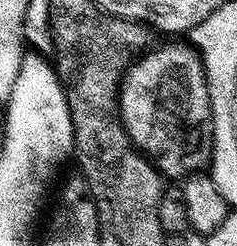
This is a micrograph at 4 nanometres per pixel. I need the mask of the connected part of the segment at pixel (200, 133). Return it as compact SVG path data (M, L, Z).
M167 40L164 46L156 45L154 48L147 51L146 54L135 59L131 63L127 73L123 76L123 83L119 86L119 119L127 130L128 136L132 140L132 144L150 159L152 165L160 172L164 179L179 178L178 180L186 179L192 174L200 173L211 161L211 148L208 139L205 135L209 130L211 121L211 97L209 96L209 88L207 87L207 73L203 67L203 59L198 50L194 46L183 40Z

